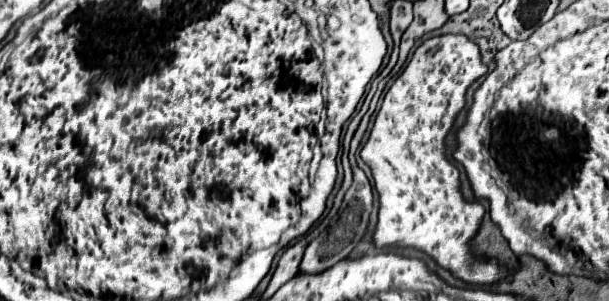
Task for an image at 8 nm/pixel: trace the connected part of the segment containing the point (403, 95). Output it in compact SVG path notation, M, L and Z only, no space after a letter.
M449 33L449 35L437 35L423 41L415 49L405 71L395 79L391 89L385 93L371 135L361 149L361 159L371 167L375 187L379 191L379 223L373 235L375 245L377 247L399 245L399 247L423 249L441 267L453 271L453 275L457 275L459 279L465 279L469 283L481 283L481 285L505 277L507 271L501 271L497 261L475 261L469 251L469 239L477 233L485 207L479 201L469 205L461 197L459 169L445 159L443 139L449 133L457 113L465 107L467 87L485 73L487 67L481 63L479 47L473 41L469 41L465 35Z

